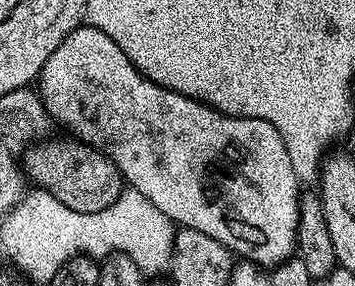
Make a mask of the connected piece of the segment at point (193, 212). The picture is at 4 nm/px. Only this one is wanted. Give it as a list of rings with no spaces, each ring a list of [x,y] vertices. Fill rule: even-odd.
[[[79,29],[68,33],[64,41],[44,61],[44,69],[40,76],[42,91],[40,98],[42,106],[46,108],[49,118],[58,123],[64,123],[69,134],[73,138],[88,143],[101,151],[103,155],[110,156],[114,160],[116,169],[122,174],[123,180],[133,190],[144,193],[160,213],[168,216],[178,227],[188,229],[200,229],[212,237],[212,241],[220,241],[235,256],[241,257],[247,263],[257,263],[259,265],[277,265],[285,263],[291,258],[292,248],[298,241],[298,200],[300,198],[300,180],[296,177],[293,167],[290,165],[288,149],[280,141],[280,137],[274,134],[274,128],[269,126],[265,119],[236,119],[233,117],[220,117],[219,112],[213,109],[204,109],[203,104],[188,101],[183,95],[176,95],[166,87],[156,87],[151,79],[143,79],[138,72],[131,68],[128,57],[123,55],[122,50],[114,45],[111,39],[106,38],[106,34],[101,29]]]

